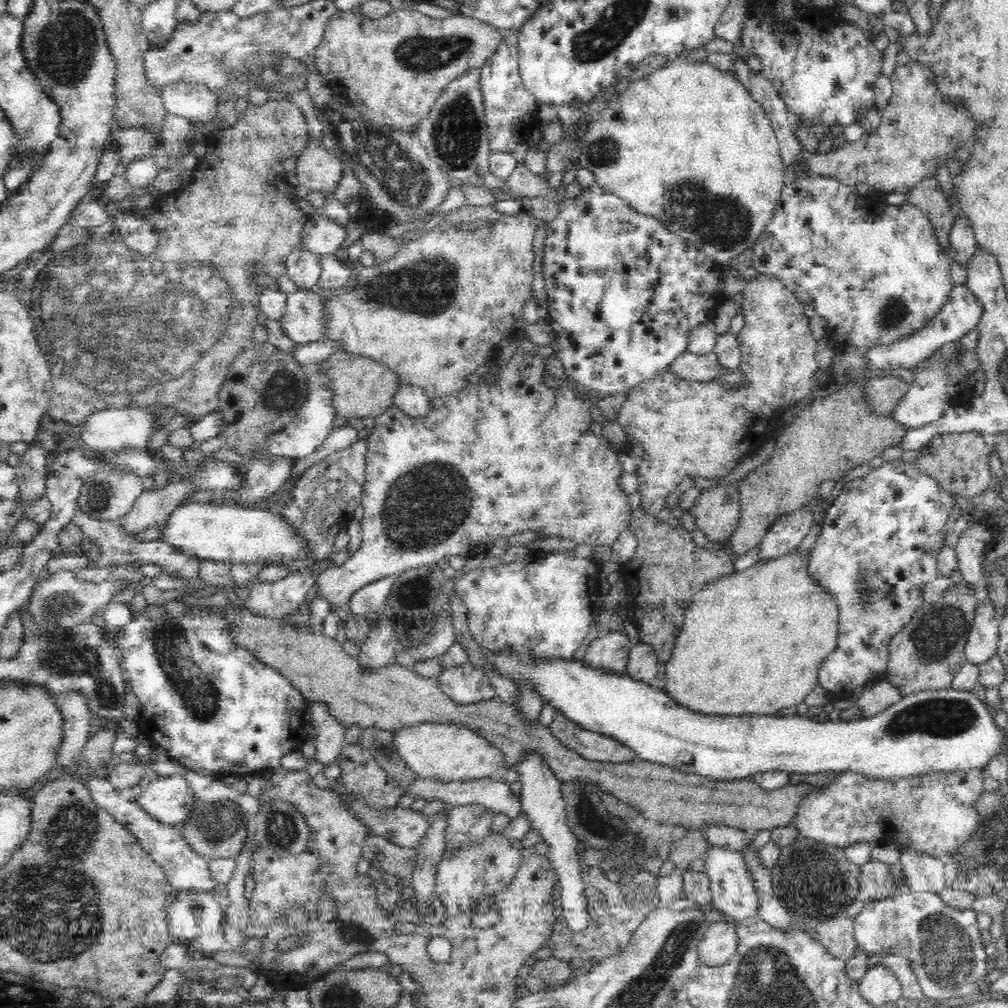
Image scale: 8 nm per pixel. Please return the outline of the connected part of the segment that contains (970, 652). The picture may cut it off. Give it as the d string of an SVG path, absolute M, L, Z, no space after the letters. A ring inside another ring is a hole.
M988 600L979 603L975 623L972 625L967 643L965 658L978 668L997 656L1001 623Z

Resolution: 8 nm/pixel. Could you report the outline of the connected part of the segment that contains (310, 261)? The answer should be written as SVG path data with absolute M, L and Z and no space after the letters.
M296 249L288 254L286 272L302 290L316 289L321 272L319 255L307 250Z

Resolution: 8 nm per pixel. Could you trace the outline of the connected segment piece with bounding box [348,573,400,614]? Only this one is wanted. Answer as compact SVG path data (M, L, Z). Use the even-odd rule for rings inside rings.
M400 573L392 574L380 578L380 580L375 580L357 590L348 603L351 612L354 614L365 614L371 611L379 612L385 610L393 584L399 576Z

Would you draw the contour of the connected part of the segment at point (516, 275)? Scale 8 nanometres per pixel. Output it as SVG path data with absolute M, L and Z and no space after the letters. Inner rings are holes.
M522 210L516 215L503 215L496 221L492 230L480 227L471 231L463 231L459 225L446 221L439 228L425 233L417 240L408 241L406 245L400 246L398 252L388 260L380 260L380 263L374 263L372 266L363 267L356 277L356 284L352 290L336 292L332 294L326 302L322 302L322 313L320 317L320 340L328 341L335 345L334 352L344 352L360 357L366 357L382 365L386 365L391 371L399 375L399 380L413 385L421 386L429 397L448 394L460 390L467 382L466 376L476 372L476 370L489 358L495 358L499 343L503 337L510 336L513 331L514 322L522 317L523 307L526 301L532 296L532 266L534 262L534 253L532 245L534 235L541 225L541 221L536 219L530 213Z

